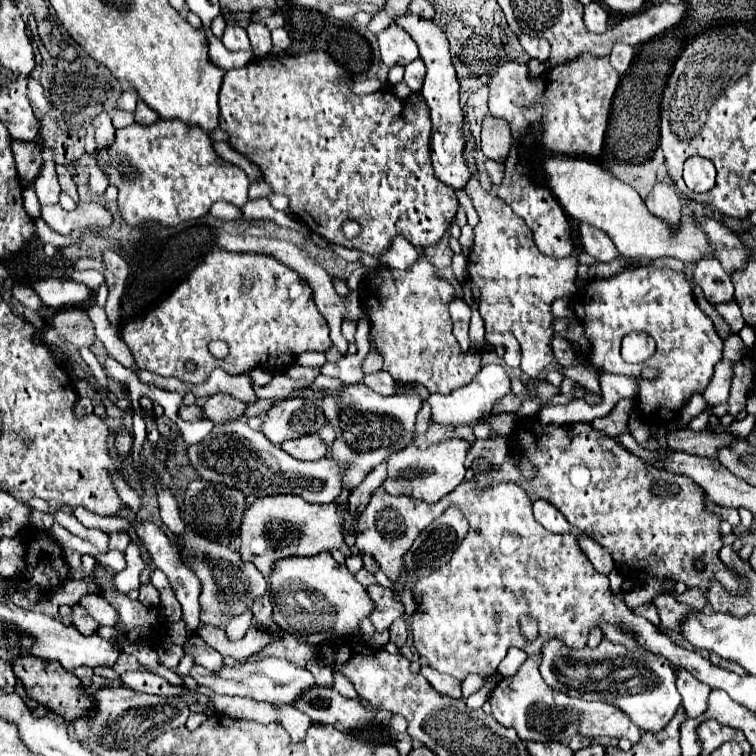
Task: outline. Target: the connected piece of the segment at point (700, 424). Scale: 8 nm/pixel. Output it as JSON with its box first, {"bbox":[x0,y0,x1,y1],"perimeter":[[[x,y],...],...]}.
{"bbox":[688,410,712,432],"perimeter":[[[706,410],[706,412],[702,412],[700,416],[692,418],[692,422],[688,424],[688,428],[690,428],[690,430],[694,430],[694,432],[702,432],[702,430],[706,430],[710,414],[712,414],[712,412],[710,412],[710,410]]]}

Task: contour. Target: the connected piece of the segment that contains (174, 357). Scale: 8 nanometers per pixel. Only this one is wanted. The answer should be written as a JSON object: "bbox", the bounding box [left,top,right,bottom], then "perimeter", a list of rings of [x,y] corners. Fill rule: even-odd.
{"bbox":[122,250,332,384],"perimeter":[[[216,250],[204,256],[204,260],[188,274],[178,288],[162,300],[146,318],[128,322],[122,328],[122,338],[140,370],[154,372],[158,376],[174,376],[184,384],[204,382],[214,368],[236,376],[246,374],[252,368],[264,368],[270,374],[284,374],[302,352],[326,352],[332,346],[330,328],[326,318],[318,312],[308,282],[280,260],[266,254],[236,254]],[[212,340],[224,340],[228,344],[228,356],[218,360],[208,352]],[[186,360],[196,362],[194,372],[186,372]]]}

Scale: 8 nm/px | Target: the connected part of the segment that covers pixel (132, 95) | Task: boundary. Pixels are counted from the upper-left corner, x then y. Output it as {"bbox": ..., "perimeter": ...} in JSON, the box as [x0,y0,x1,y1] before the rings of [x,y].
{"bbox":[116,90,138,112],"perimeter":[[[126,90],[126,92],[120,94],[120,98],[116,102],[116,108],[118,110],[126,110],[126,112],[134,112],[136,100],[138,100],[138,94],[134,90]]]}

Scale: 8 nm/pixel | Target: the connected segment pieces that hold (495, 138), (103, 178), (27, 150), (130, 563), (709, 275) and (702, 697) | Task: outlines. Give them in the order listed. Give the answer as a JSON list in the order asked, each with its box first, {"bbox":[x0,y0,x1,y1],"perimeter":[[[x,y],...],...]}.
[{"bbox":[482,116,512,162],"perimeter":[[[486,116],[482,122],[482,152],[486,158],[504,162],[512,144],[512,132],[502,118]]]},{"bbox":[88,154,108,196],"perimeter":[[[90,154],[88,158],[88,168],[90,168],[90,190],[98,196],[108,188],[108,174],[100,168],[98,158],[94,154]]]},{"bbox":[12,140,44,186],"perimeter":[[[12,140],[12,152],[14,152],[14,160],[16,160],[16,170],[18,176],[22,180],[22,186],[32,186],[34,178],[40,174],[42,166],[44,166],[44,158],[42,158],[42,146],[34,140],[34,142],[20,142],[20,140]]]},{"bbox":[113,542,142,594],"perimeter":[[[130,542],[125,551],[125,560],[127,566],[125,570],[117,573],[113,579],[114,590],[118,590],[120,594],[128,594],[130,590],[138,590],[140,588],[140,572],[142,572],[142,558],[140,558],[140,550]]]},{"bbox":[692,258,734,304],"perimeter":[[[704,258],[704,262],[696,262],[692,280],[702,288],[710,304],[724,304],[734,298],[730,276],[724,274],[724,268],[720,262],[716,262],[716,258]]]},{"bbox":[676,670,710,718],"perimeter":[[[686,670],[678,672],[676,686],[682,696],[682,706],[688,714],[688,718],[698,718],[706,710],[710,688],[704,686],[700,680],[692,678],[692,674],[688,674]]]}]

